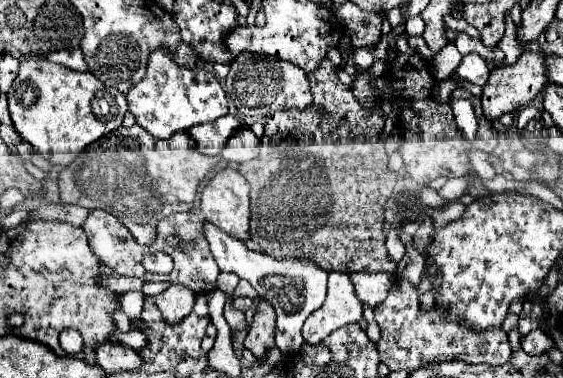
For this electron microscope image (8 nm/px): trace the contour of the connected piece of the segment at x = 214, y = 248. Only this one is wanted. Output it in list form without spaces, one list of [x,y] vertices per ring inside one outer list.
[[[206,222],[204,224],[206,230],[206,238],[210,244],[210,252],[218,264],[218,268],[222,272],[234,272],[240,278],[248,280],[258,296],[266,298],[276,314],[276,346],[284,352],[284,354],[294,354],[300,350],[300,346],[304,344],[302,338],[302,324],[306,320],[308,314],[312,314],[316,308],[322,306],[324,298],[326,298],[326,280],[328,280],[328,272],[322,270],[310,256],[308,258],[284,258],[284,260],[276,260],[268,254],[262,254],[258,250],[250,250],[246,248],[240,240],[232,238],[230,234],[222,232],[220,228],[216,228],[214,224]]]

